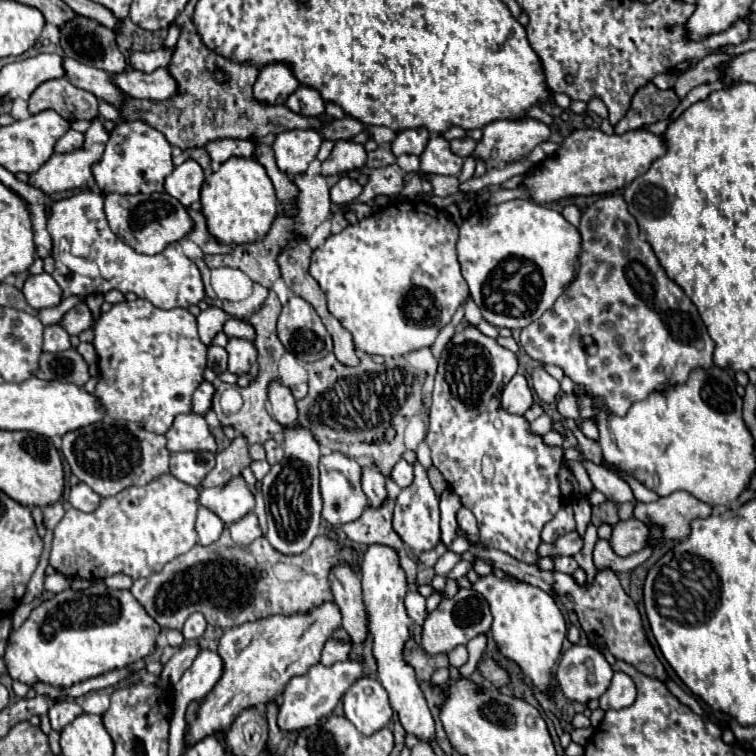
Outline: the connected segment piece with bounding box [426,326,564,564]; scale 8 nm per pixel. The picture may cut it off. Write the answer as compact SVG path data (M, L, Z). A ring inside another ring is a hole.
M466 326L462 332L454 334L448 346L442 352L434 396L430 406L430 422L426 444L432 452L434 466L442 472L452 492L456 492L462 504L476 516L480 526L480 542L486 548L494 548L510 554L512 558L536 564L538 562L538 546L542 544L540 532L548 520L556 516L560 504L564 504L564 494L560 490L560 464L564 460L562 446L548 446L540 434L530 430L530 422L520 414L510 414L500 404L500 392L512 380L518 370L518 358L502 348L496 340L484 336L478 328ZM490 458L494 466L492 476L484 476L482 460Z

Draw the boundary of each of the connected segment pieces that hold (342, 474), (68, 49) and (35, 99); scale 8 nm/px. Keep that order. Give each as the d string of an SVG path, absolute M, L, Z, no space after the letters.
M332 452L320 458L320 490L322 490L322 500L324 500L322 518L332 526L340 526L340 524L360 518L364 508L370 506L368 498L364 496L360 488L360 464L340 452Z
M76 16L76 20L64 24L60 32L64 56L106 70L108 74L122 74L126 70L126 60L116 46L116 34L102 24Z
M66 78L48 80L32 92L28 100L30 114L44 110L58 112L64 120L94 120L98 116L98 98L92 92L76 88Z

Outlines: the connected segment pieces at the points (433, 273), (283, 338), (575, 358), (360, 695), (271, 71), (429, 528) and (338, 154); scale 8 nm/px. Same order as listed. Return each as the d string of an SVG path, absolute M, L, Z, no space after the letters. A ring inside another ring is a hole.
M404 200L404 202L392 202L390 206L386 206L380 212L374 212L366 218L360 220L360 224L354 226L346 226L340 234L332 234L322 246L318 246L312 252L312 262L310 262L310 274L316 278L316 282L320 284L320 288L326 294L328 300L328 310L342 322L342 326L352 334L354 338L354 346L366 354L380 354L380 356L404 356L408 352L432 346L438 332L452 320L454 312L468 300L468 284L464 280L464 276L460 274L460 264L456 258L456 240L458 240L458 226L456 222L448 216L446 210L436 208L434 204L422 202L422 200Z
M292 296L278 318L278 338L298 360L314 362L332 352L332 336L316 310L302 298Z
M620 194L596 200L582 214L578 230L582 236L580 270L556 304L544 312L540 320L522 330L520 346L536 362L560 366L568 378L580 384L580 418L596 422L600 410L626 416L632 404L646 400L654 392L666 392L686 384L692 370L710 368L714 364L714 340L708 336L696 306L684 290L666 276L650 244L640 240L638 224ZM596 398L602 398L602 408L596 406Z
M360 678L342 698L344 716L358 732L370 736L392 722L392 708L388 694L376 678Z
M272 62L260 70L254 84L254 96L268 104L284 104L284 100L300 86L286 62Z
M416 462L414 464L414 482L408 488L402 488L402 492L396 498L394 506L394 516L392 516L392 528L394 532L414 550L414 552L424 552L432 550L440 542L440 508L438 508L438 496L434 494L426 470Z
M346 140L346 142L336 142L332 154L328 160L322 164L322 174L340 174L340 172L350 172L356 168L362 168L366 164L366 150L362 144Z

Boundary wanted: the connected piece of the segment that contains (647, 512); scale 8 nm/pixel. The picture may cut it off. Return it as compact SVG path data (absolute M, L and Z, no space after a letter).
M678 490L666 498L658 498L656 502L642 504L638 502L634 508L634 518L644 524L660 524L662 536L666 540L682 540L690 532L690 522L694 518L704 518L712 514L712 506L696 500L690 492Z

